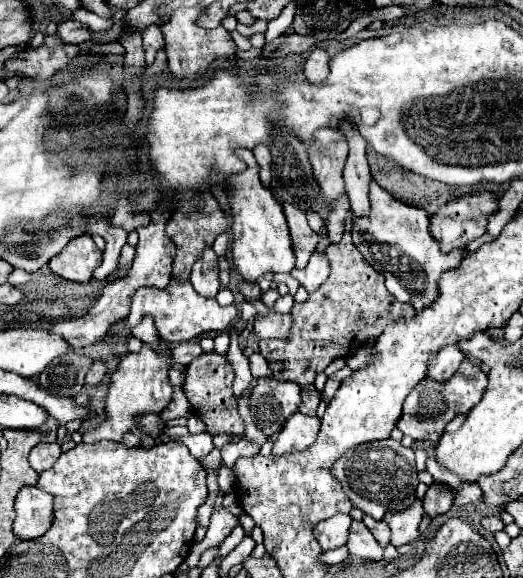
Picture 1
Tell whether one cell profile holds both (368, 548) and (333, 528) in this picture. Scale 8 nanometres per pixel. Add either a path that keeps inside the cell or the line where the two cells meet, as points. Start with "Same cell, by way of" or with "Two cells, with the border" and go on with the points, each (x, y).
Two cells, with the border (345, 545), (348, 540), (349, 528), (351, 527), (352, 521)

